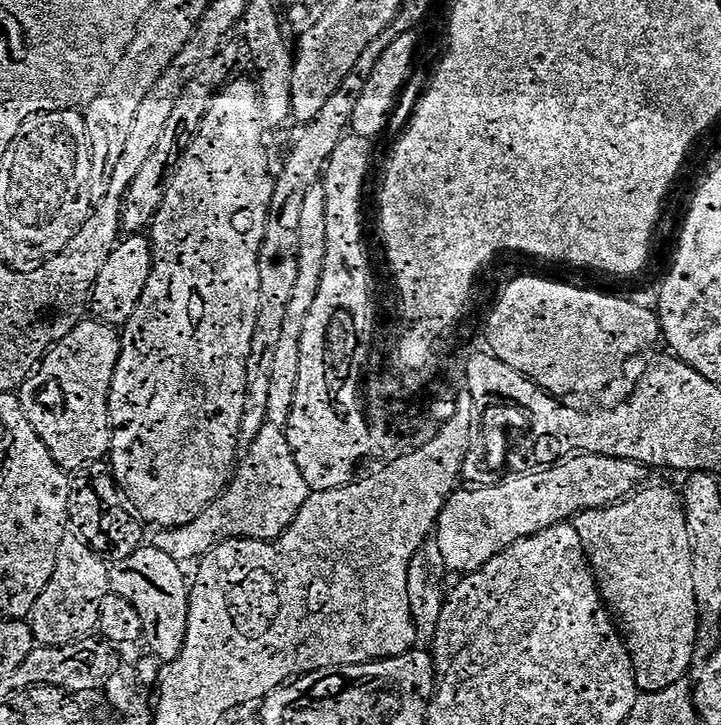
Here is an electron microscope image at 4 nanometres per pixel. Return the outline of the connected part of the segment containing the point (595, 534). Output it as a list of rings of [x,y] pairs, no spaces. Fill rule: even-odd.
[[[664,484],[642,488],[607,507],[590,508],[587,512],[581,512],[578,517],[578,531],[584,538],[584,548],[595,569],[600,595],[604,597],[605,605],[626,637],[637,689],[640,692],[657,692],[666,690],[666,686],[674,686],[689,675],[688,667],[696,656],[696,639],[700,636],[702,610],[696,605],[692,539],[681,493]]]

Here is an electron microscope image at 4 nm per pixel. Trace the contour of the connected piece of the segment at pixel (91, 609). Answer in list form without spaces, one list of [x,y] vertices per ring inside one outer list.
[[[66,528],[59,544],[54,574],[51,575],[46,590],[42,590],[36,605],[30,610],[30,631],[33,637],[42,644],[68,643],[84,636],[86,630],[97,629],[102,604],[114,590],[112,574],[111,565],[98,560],[74,536],[73,530]]]

